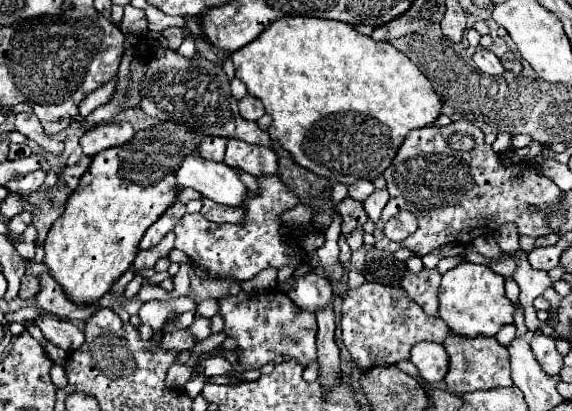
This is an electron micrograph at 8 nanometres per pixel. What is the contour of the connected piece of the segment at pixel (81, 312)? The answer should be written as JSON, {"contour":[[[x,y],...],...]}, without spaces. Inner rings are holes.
{"contour":[[[47,273],[37,275],[39,279],[39,291],[35,293],[35,305],[39,309],[43,309],[49,315],[61,317],[61,319],[81,319],[87,321],[95,307],[77,307],[75,303],[69,303],[69,299],[65,299],[65,293],[61,291],[61,287],[57,287],[57,283],[53,281],[53,277]]]}

